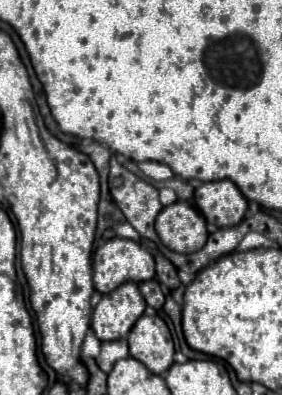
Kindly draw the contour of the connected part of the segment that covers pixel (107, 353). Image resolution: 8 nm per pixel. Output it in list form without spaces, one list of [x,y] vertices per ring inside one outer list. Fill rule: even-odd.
[[[120,339],[120,341],[104,341],[102,343],[102,351],[96,357],[96,361],[102,367],[102,371],[108,373],[114,367],[116,361],[126,359],[126,357],[128,357],[128,343],[126,343],[126,339]]]

